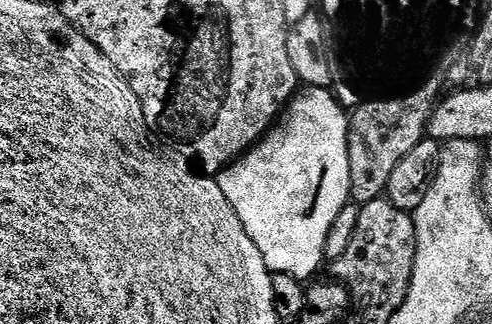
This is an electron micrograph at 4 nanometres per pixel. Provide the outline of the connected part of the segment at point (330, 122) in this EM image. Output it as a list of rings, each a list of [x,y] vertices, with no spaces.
[[[302,86],[273,126],[244,155],[234,159],[216,176],[223,197],[231,201],[231,209],[235,209],[239,221],[243,221],[247,237],[255,241],[255,249],[263,253],[263,261],[273,275],[287,273],[302,281],[312,280],[321,263],[326,262],[327,232],[331,230],[335,217],[339,217],[339,209],[350,202],[349,116],[346,108],[341,108],[340,101],[328,87]]]

